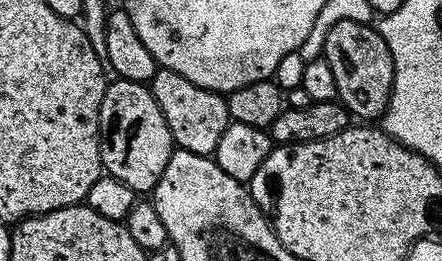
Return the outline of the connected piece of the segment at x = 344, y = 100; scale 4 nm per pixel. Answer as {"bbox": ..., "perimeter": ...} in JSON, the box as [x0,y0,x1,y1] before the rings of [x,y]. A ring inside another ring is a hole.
{"bbox":[324,21,394,123],"perimeter":[[[341,21],[336,23],[336,27],[332,27],[332,31],[328,31],[324,56],[328,67],[332,67],[332,76],[336,78],[337,100],[341,101],[343,107],[355,118],[363,117],[366,120],[363,122],[366,123],[373,122],[370,121],[373,117],[374,120],[381,118],[392,95],[394,64],[392,63],[392,51],[388,51],[388,43],[384,43],[384,39],[378,34],[377,28],[364,21]]]}

